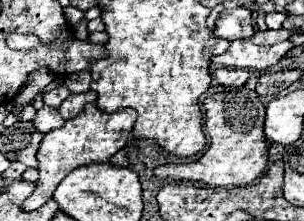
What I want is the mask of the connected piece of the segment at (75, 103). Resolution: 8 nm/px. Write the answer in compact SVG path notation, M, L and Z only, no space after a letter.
M88 90L88 92L84 92L84 94L70 94L70 96L62 102L62 106L60 106L58 110L60 110L60 114L68 120L68 118L78 116L78 114L84 110L86 104L94 104L96 100L98 100L98 94L96 94L94 90Z

